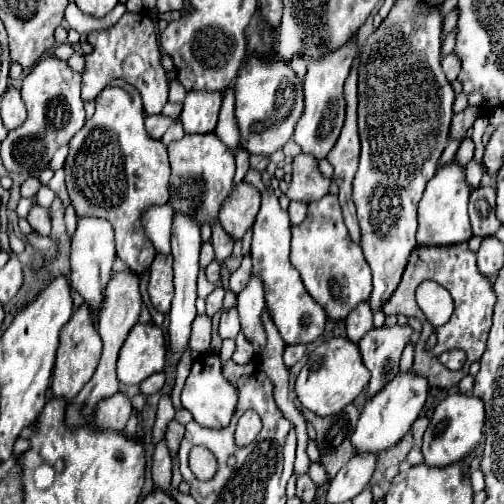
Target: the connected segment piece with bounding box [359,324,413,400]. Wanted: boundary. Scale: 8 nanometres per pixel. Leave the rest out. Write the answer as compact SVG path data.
M397 324L393 328L373 328L361 338L361 360L371 372L371 380L365 388L367 400L381 392L399 374L399 360L411 332L411 326Z

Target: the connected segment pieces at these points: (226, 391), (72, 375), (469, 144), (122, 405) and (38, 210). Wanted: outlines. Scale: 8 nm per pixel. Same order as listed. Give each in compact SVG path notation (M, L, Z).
M201 354L193 366L191 374L185 382L185 388L181 392L183 406L193 414L195 422L199 422L205 428L225 428L231 422L231 416L237 406L237 388L233 388L231 382L227 382L221 374L221 360L217 354Z
M83 304L79 306L71 320L63 326L61 336L59 336L59 348L57 348L57 362L53 366L53 380L51 380L51 392L53 398L65 398L73 400L77 392L91 380L101 356L101 338L97 332L97 324L91 318L89 306Z
M465 138L465 140L461 142L457 154L455 154L455 162L457 162L459 166L467 166L467 162L473 158L473 150L475 150L473 140L471 140L471 138Z
M117 392L115 396L103 400L95 412L95 428L97 430L111 430L121 432L133 412L129 396Z
M33 206L29 210L29 216L27 216L31 228L39 234L51 234L51 216L49 216L49 210L43 208L43 206Z

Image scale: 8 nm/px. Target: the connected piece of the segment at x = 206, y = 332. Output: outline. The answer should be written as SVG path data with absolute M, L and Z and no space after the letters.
M197 316L193 322L193 334L191 334L191 350L207 352L211 342L211 318L209 316Z

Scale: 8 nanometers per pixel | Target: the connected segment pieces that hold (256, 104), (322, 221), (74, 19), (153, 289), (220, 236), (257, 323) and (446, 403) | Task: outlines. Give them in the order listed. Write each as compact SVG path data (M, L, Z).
M251 56L235 78L235 118L239 124L239 148L249 154L271 156L291 140L303 112L303 84L283 60L259 60Z
M327 194L323 196L321 200L317 202L309 202L309 208L307 208L307 218L299 224L299 226L293 226L293 240L291 240L291 264L299 270L301 274L301 280L307 288L307 292L311 294L311 298L323 306L325 314L339 322L339 320L345 320L349 316L349 312L361 304L361 302L367 302L369 300L369 294L371 294L371 272L369 272L369 266L363 258L363 250L359 248L359 244L355 244L349 236L349 230L343 222L343 214L341 214L341 206L339 206L339 200L337 196L333 194Z
M69 4L67 10L65 10L64 19L67 20L67 24L69 24L73 30L77 30L79 34L89 34L89 32L93 32L93 30L111 28L123 14L125 14L125 6L123 6L123 4L117 4L105 18L87 16L87 14L83 14L75 4Z
M157 254L151 268L149 268L149 284L147 292L151 304L167 314L171 308L173 298L173 256L171 254Z
M215 224L215 226L213 226L211 244L213 244L213 248L215 248L215 262L223 262L225 258L231 256L233 238L221 228L221 224Z
M251 276L247 288L237 296L237 310L241 316L241 332L255 350L263 350L267 344L265 326L261 320L263 308L265 300L263 300L261 280L257 280L257 276Z
M467 394L447 396L435 408L435 414L423 436L421 450L423 450L425 464L431 468L443 468L443 466L449 466L453 462L467 458L471 452L475 452L475 448L481 442L483 424L485 424L485 408L483 408L481 400L477 400L475 396L467 396Z

